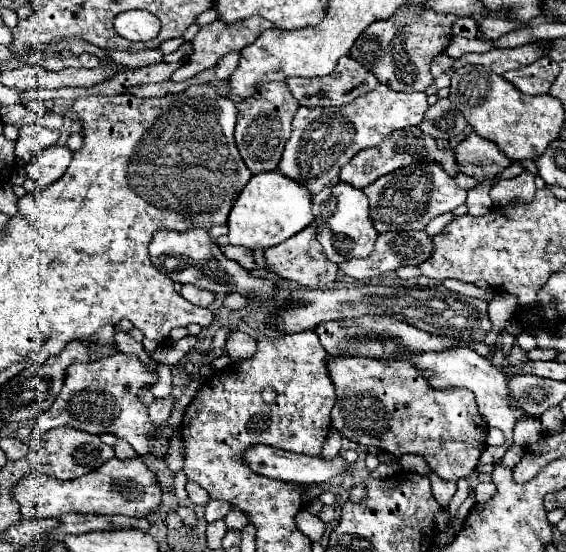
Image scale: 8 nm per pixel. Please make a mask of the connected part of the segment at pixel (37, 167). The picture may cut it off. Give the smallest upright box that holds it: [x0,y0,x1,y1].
[26,144,72,188]

